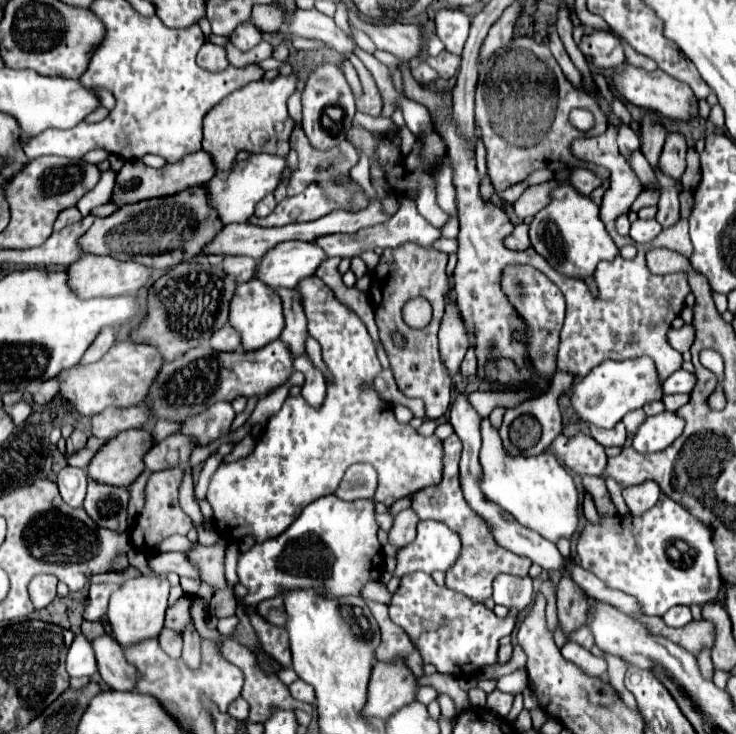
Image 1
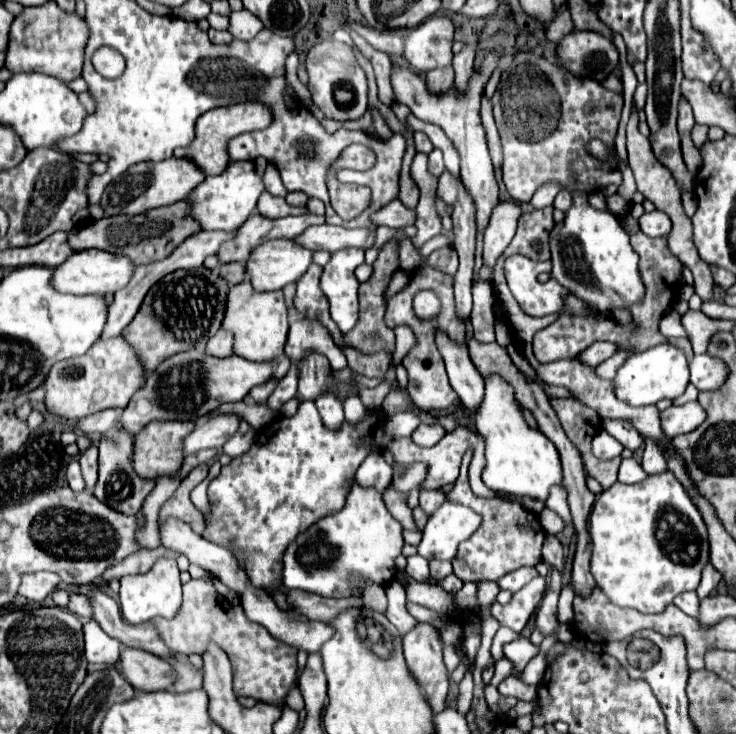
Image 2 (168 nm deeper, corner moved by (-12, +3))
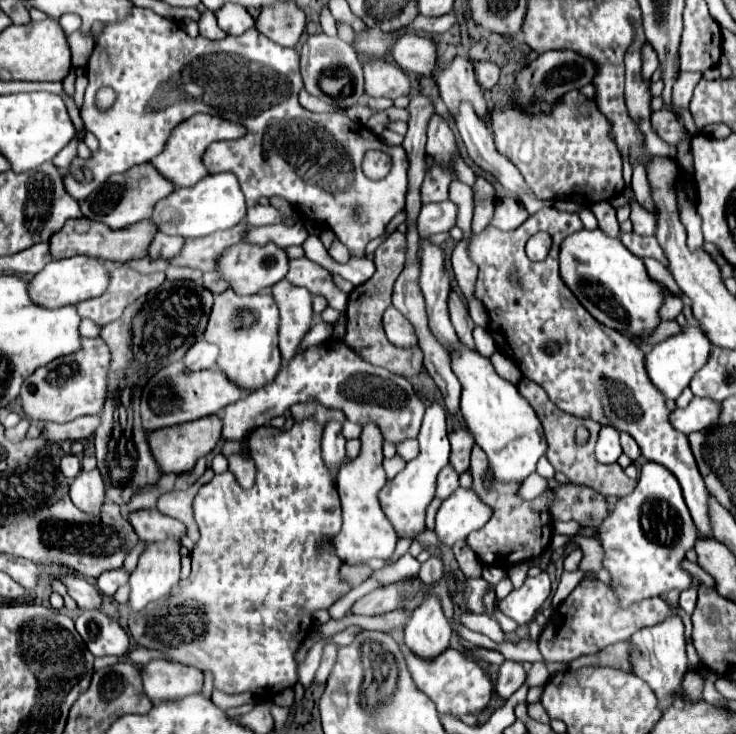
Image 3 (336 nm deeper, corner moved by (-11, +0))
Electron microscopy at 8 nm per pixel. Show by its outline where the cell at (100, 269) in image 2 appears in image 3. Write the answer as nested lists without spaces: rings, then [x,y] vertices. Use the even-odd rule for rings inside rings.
[[[77,255],[77,257],[47,263],[47,267],[43,267],[43,271],[39,271],[29,281],[27,293],[31,295],[33,303],[39,303],[41,307],[47,307],[47,309],[55,309],[63,305],[75,305],[89,297],[101,295],[107,287],[107,281],[109,281],[109,271],[101,259],[89,259],[83,255]]]

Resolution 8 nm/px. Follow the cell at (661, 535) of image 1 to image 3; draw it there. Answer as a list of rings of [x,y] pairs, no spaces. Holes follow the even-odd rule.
[[[647,461],[641,467],[635,491],[617,501],[615,509],[601,523],[601,533],[599,533],[599,541],[605,549],[603,567],[609,569],[611,577],[613,577],[611,587],[617,591],[621,605],[629,605],[633,601],[641,601],[641,599],[655,597],[655,595],[661,597],[661,595],[667,595],[671,589],[683,591],[683,589],[691,587],[693,577],[681,569],[681,561],[683,561],[685,553],[689,549],[693,549],[695,539],[697,539],[695,535],[697,535],[697,529],[695,529],[695,523],[683,501],[679,481],[675,479],[675,475],[671,475],[671,471],[667,471],[667,467],[659,467],[657,463]]]

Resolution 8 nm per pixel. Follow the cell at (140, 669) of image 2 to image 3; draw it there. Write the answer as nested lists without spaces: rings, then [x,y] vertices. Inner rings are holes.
[[[155,659],[143,667],[145,695],[157,701],[177,701],[203,689],[203,671],[175,661]]]

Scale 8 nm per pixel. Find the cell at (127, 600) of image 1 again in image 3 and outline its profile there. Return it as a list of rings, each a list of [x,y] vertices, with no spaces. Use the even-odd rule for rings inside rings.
[[[167,539],[167,543],[145,543],[145,551],[129,577],[131,611],[139,613],[147,603],[171,593],[171,587],[179,581],[181,571],[179,549],[179,539]]]

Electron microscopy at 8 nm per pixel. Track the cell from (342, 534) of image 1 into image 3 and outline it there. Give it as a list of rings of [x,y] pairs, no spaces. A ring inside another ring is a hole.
[[[369,423],[361,431],[361,451],[355,459],[345,463],[337,475],[337,491],[341,497],[341,509],[343,509],[343,527],[339,535],[333,537],[333,545],[337,547],[337,555],[345,563],[359,563],[371,557],[387,559],[393,555],[397,535],[385,517],[385,513],[379,507],[377,493],[387,483],[385,471],[383,471],[383,435],[375,423]]]

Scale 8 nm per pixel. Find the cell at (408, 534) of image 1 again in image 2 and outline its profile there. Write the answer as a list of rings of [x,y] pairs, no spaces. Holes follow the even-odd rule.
[[[424,490],[420,492],[420,508],[426,512],[426,516],[432,516],[442,504],[444,504],[444,494],[440,490]]]

